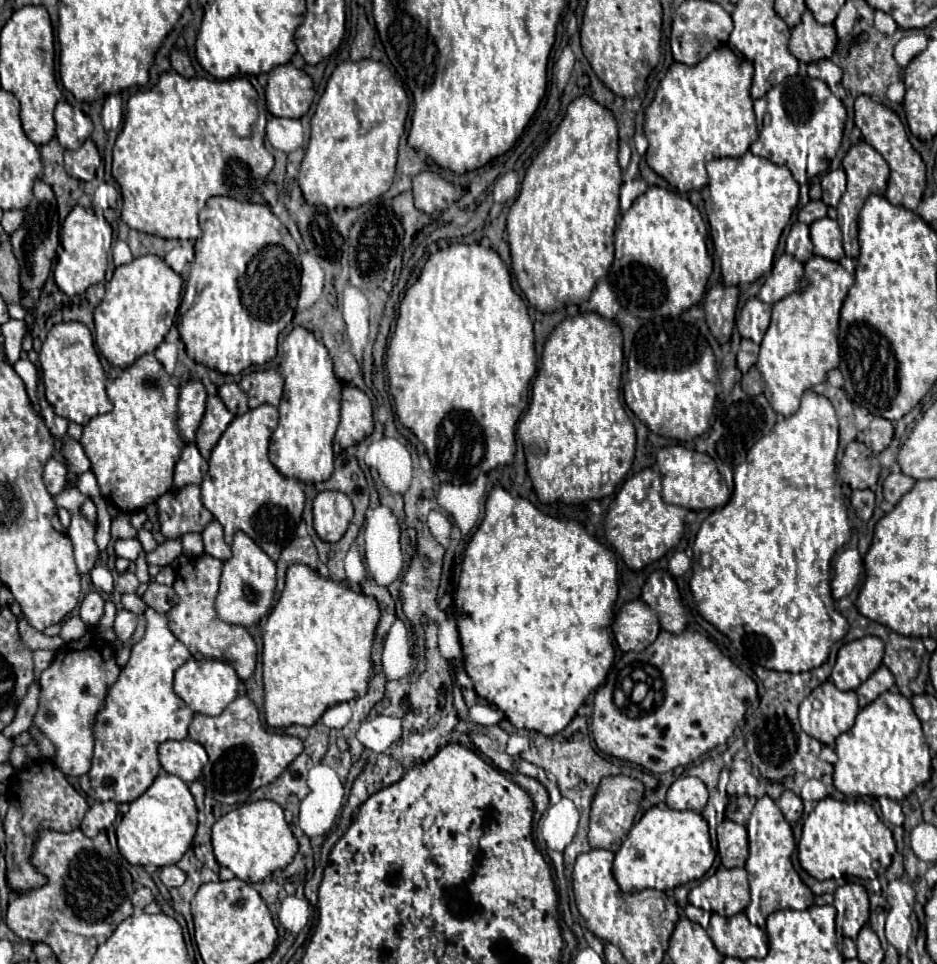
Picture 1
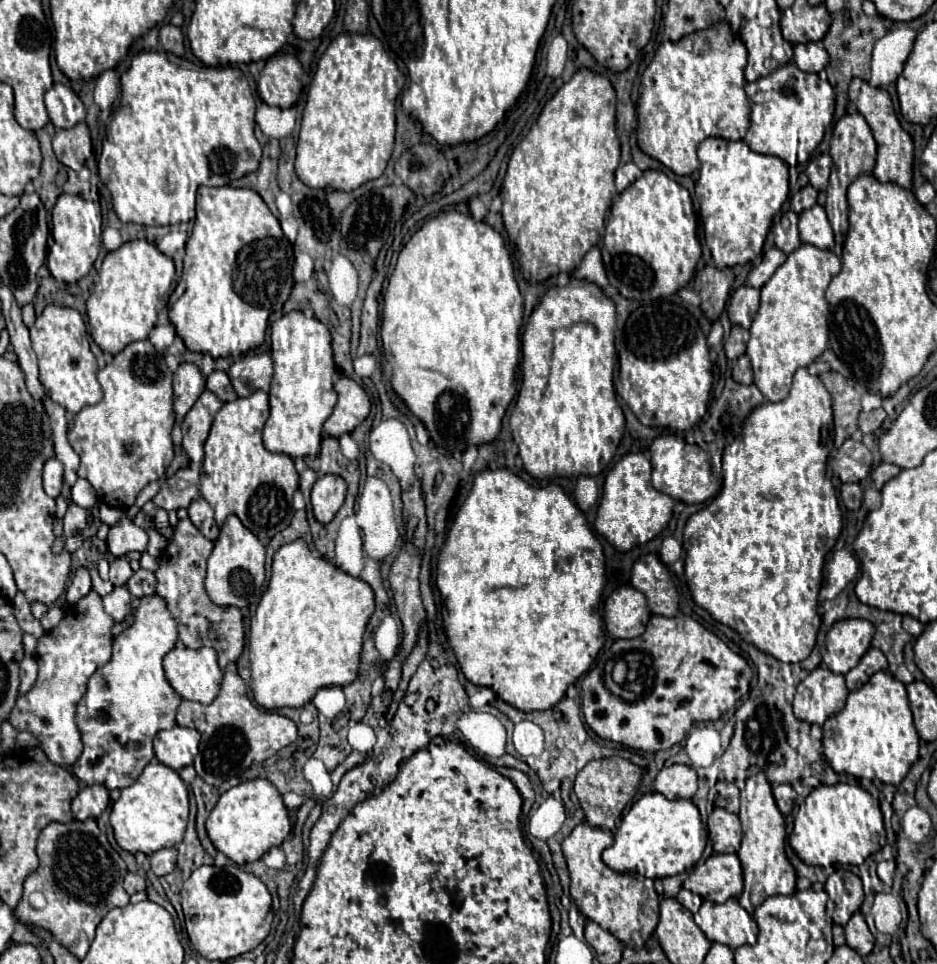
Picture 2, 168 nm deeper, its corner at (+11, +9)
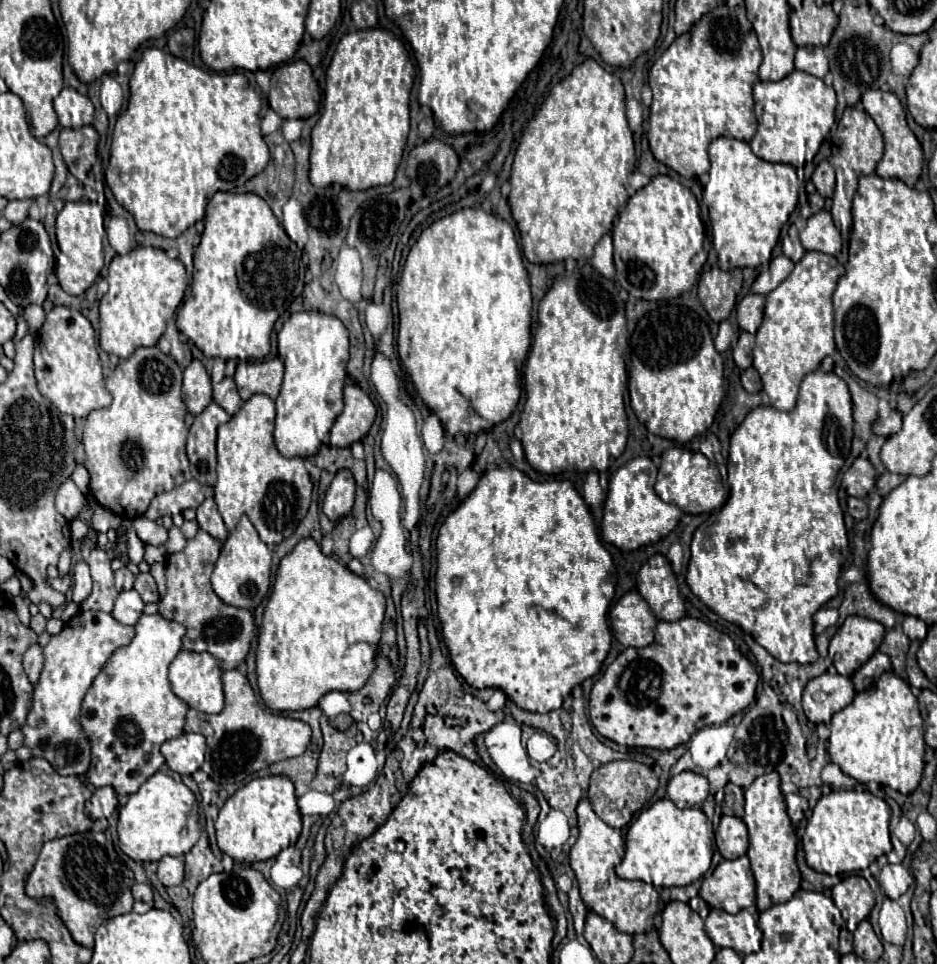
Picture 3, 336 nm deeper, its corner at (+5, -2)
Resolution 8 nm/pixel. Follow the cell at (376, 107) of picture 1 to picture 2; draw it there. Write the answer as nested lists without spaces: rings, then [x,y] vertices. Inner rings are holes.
[[[341,32],[321,56],[313,82],[309,86],[295,160],[299,178],[313,188],[331,186],[345,192],[351,192],[361,184],[379,178],[387,162],[391,160],[395,142],[395,104],[403,84],[405,76],[399,70],[397,62],[385,52],[381,40],[377,40],[373,34]]]

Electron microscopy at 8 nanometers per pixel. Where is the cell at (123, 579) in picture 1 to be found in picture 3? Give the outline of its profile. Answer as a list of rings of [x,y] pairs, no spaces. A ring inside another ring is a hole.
[[[121,567],[119,571],[115,571],[115,587],[117,587],[117,591],[133,589],[133,581],[135,581],[135,575],[127,567]]]

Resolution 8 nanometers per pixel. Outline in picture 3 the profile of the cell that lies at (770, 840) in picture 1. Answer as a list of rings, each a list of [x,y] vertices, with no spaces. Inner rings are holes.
[[[767,773],[757,777],[751,787],[745,789],[745,815],[743,821],[749,829],[749,851],[751,871],[757,883],[757,909],[765,911],[773,905],[787,903],[801,887],[801,873],[797,869],[795,851],[797,835],[793,831],[791,819],[787,817],[787,807],[783,793],[779,789],[779,775]]]

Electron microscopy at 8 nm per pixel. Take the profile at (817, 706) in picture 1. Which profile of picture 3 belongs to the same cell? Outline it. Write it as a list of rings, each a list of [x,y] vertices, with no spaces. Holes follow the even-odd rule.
[[[823,673],[811,679],[803,691],[803,711],[811,723],[829,725],[831,717],[855,697],[853,681],[839,673]]]

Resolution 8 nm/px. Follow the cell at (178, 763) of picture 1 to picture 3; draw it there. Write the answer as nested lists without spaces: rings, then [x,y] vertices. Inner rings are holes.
[[[183,733],[177,739],[169,739],[161,745],[165,763],[179,775],[191,775],[203,765],[205,737],[199,733]]]

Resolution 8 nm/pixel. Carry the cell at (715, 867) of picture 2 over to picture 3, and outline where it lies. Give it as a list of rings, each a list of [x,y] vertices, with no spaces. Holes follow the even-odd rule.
[[[749,859],[721,861],[711,877],[703,879],[699,897],[713,909],[723,909],[727,913],[751,907],[755,901],[755,879],[749,869]]]

